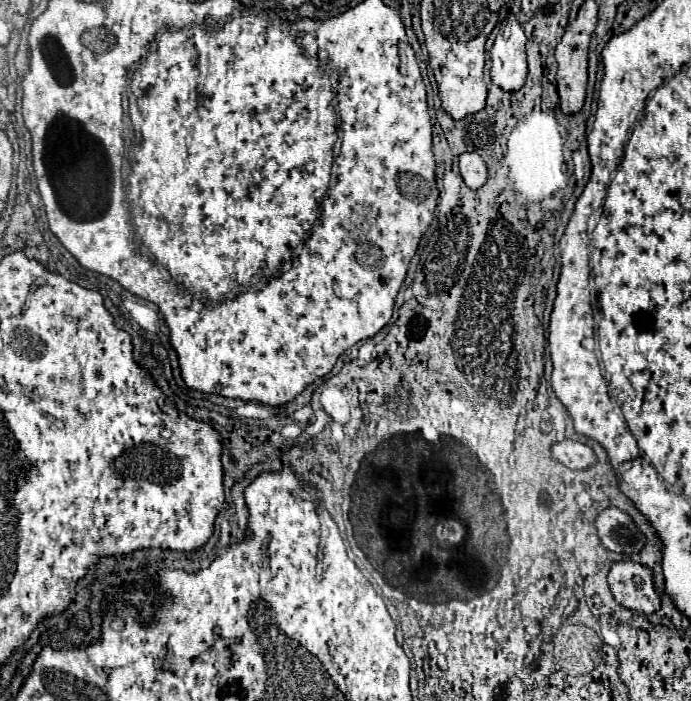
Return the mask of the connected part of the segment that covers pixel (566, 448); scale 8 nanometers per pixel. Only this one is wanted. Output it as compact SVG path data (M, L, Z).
M569 439L555 443L551 447L551 455L563 465L567 465L569 469L587 469L597 463L597 455L591 447Z

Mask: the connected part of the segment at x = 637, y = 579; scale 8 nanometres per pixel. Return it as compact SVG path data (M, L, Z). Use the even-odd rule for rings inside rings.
M633 561L613 563L609 571L609 587L613 597L631 611L651 615L661 607L661 595L655 589L653 571L645 565Z

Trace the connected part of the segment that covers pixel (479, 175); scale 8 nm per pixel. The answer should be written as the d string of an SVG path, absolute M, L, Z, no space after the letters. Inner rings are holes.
M469 151L459 155L459 171L463 181L467 183L467 187L471 189L479 189L485 181L487 181L487 167L485 161L481 159L479 153Z

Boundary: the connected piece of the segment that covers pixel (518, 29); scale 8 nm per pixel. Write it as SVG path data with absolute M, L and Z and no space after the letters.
M509 15L499 25L491 57L491 81L505 91L517 91L525 85L527 59L525 59L527 37L519 21Z

